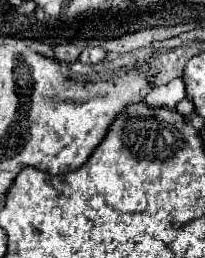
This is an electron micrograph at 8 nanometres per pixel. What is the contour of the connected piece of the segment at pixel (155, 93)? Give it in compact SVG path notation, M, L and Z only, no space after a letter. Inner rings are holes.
M174 79L166 85L160 85L156 89L152 89L148 95L146 95L146 103L148 107L152 109L160 109L160 107L168 107L168 109L174 109L174 105L178 101L184 99L184 83L180 83L180 79Z

